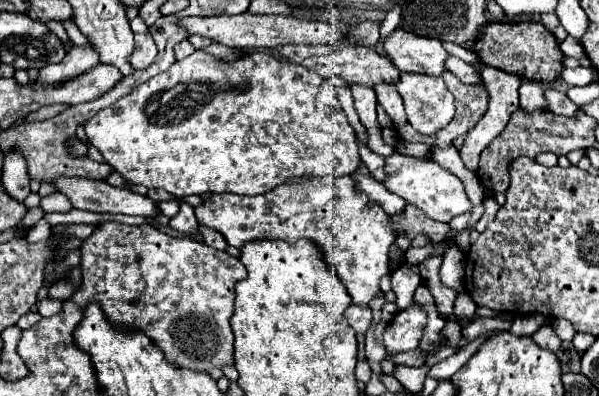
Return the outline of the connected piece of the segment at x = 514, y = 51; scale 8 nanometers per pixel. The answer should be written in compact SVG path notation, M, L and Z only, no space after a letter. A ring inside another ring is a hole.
M489 22L481 32L473 46L475 54L485 62L485 66L495 66L503 72L535 80L541 84L553 82L563 70L561 60L563 54L559 50L559 44L555 42L555 36L541 24L541 22Z

